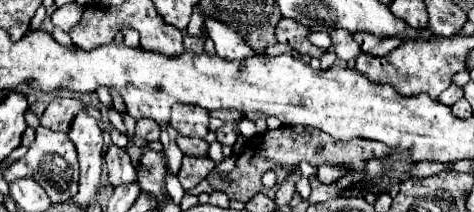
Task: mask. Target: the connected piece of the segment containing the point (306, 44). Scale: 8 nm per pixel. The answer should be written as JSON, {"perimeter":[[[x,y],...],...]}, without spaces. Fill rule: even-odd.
{"perimeter":[[[282,18],[276,26],[276,38],[280,44],[290,44],[294,50],[302,52],[302,54],[308,54],[308,56],[316,56],[316,58],[322,58],[322,54],[326,52],[324,48],[318,48],[314,46],[308,36],[312,34],[310,26],[304,26],[304,24],[298,24],[296,20],[290,20],[290,18]]]}

